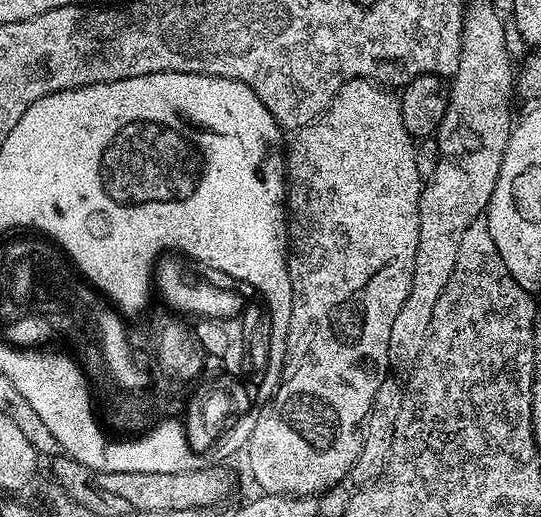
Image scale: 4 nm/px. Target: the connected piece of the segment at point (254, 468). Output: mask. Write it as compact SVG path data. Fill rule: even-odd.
M350 80L337 90L331 104L311 124L294 133L292 142L285 152L285 183L287 186L287 269L291 283L291 313L287 327L287 357L283 359L283 370L278 373L279 389L270 393L261 414L250 425L251 441L247 452L251 455L251 476L259 483L258 491L269 495L318 497L318 492L346 481L351 467L357 462L363 445L363 427L371 409L373 394L377 386L388 379L389 330L397 318L405 298L409 298L409 286L413 286L413 266L417 258L419 237L419 196L425 181L417 174L416 137L405 130L405 118L401 118L399 96L394 91L380 86L374 80Z

